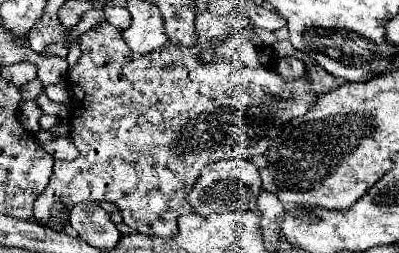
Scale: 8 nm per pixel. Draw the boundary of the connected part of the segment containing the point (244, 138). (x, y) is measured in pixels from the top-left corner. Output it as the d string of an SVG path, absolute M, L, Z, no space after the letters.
M102 21L98 25L94 25L92 29L88 29L82 37L80 37L80 49L82 49L82 57L78 59L78 63L74 65L74 69L68 71L68 81L70 81L70 91L74 95L74 103L72 103L72 115L70 115L70 137L74 141L74 145L78 147L80 155L74 161L56 161L54 163L54 173L50 177L50 183L46 187L46 191L36 199L34 205L34 217L38 223L46 225L48 223L48 213L52 209L52 205L60 199L64 201L64 205L70 209L76 203L82 201L110 201L114 205L118 205L120 215L124 219L126 225L130 225L132 229L136 229L142 235L148 237L174 237L178 233L178 217L180 215L188 215L190 213L190 205L186 203L186 195L188 189L192 189L192 183L196 181L196 177L200 175L200 171L214 161L224 161L224 159L244 159L244 161L253 162L258 168L264 168L268 165L268 157L264 153L268 151L268 145L274 141L274 137L278 137L280 129L284 127L284 123L288 123L292 117L300 117L304 115L308 109L312 109L316 95L312 93L312 85L310 81L296 79L296 81L282 81L280 77L276 77L276 71L272 67L264 67L258 61L258 49L246 41L246 37L242 35L230 35L228 39L224 39L218 47L216 47L216 61L206 65L198 59L198 49L196 47L184 47L180 49L178 45L164 45L160 49L156 49L150 55L138 55L134 53L122 39L122 29L112 27L110 23Z

